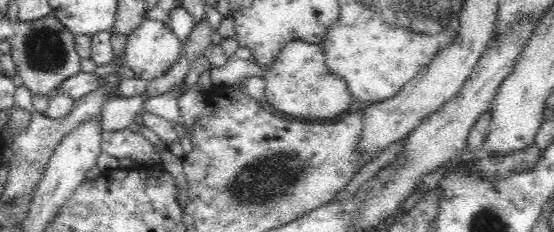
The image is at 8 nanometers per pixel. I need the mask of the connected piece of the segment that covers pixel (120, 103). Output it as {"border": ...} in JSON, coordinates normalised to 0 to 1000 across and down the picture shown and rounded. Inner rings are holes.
{"border":[[[244,409],[236,422],[217,414],[193,435],[181,478],[182,569],[229,556],[229,543],[244,517],[245,496],[258,474],[256,457],[262,435],[258,409]]]}

